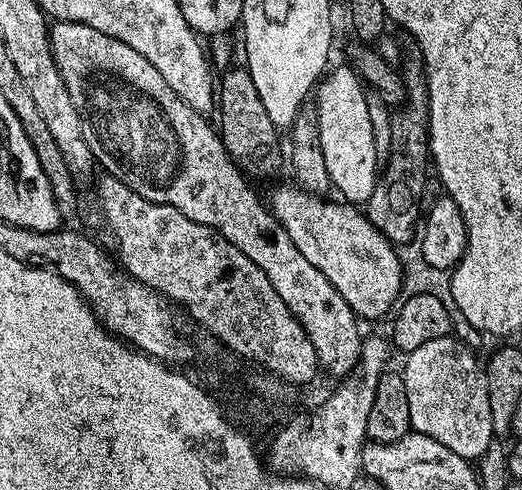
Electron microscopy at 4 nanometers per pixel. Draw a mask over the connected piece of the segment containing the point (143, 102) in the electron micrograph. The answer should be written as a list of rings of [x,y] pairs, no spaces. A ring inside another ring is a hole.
[[[59,20],[49,25],[50,49],[54,55],[56,66],[64,78],[64,86],[68,86],[68,94],[72,94],[72,106],[76,106],[76,114],[80,116],[80,122],[84,128],[84,142],[88,142],[88,150],[92,150],[95,161],[106,167],[105,171],[116,177],[124,186],[128,186],[133,192],[139,192],[144,198],[148,198],[157,204],[167,204],[180,214],[184,214],[192,222],[200,222],[212,230],[216,230],[236,250],[248,254],[260,270],[272,282],[276,294],[292,310],[295,318],[302,323],[312,346],[316,350],[316,358],[321,371],[331,372],[337,378],[345,378],[358,367],[358,355],[362,349],[363,337],[358,336],[359,321],[354,311],[344,302],[344,298],[324,278],[300,250],[288,238],[288,230],[274,217],[269,207],[250,189],[251,181],[244,175],[226,148],[222,144],[219,129],[209,124],[207,117],[201,112],[192,110],[188,102],[184,102],[164,82],[160,70],[144,58],[132,46],[124,46],[116,38],[108,34],[100,34],[100,30],[92,30],[92,26],[84,26],[80,22],[68,22]]]

